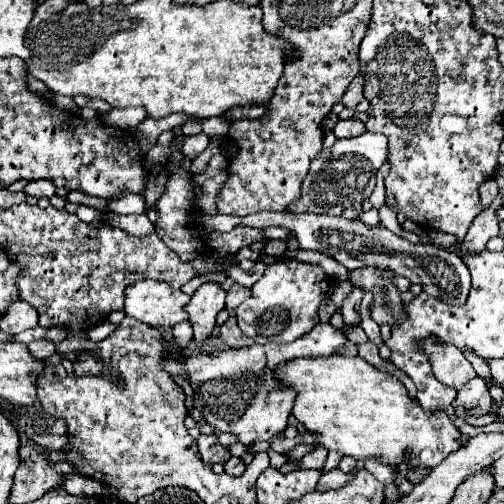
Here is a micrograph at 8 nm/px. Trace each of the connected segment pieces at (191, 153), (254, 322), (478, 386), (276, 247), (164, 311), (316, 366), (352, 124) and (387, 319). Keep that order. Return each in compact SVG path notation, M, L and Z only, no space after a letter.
M198 133L198 135L192 135L192 137L184 137L184 141L180 145L180 151L186 157L194 159L196 155L200 155L208 147L208 143L210 143L210 139L206 137L206 133Z
M296 259L276 261L268 265L260 281L252 287L252 297L236 309L240 329L256 343L290 343L312 331L318 323L318 307L330 287L328 275L312 265Z
M474 377L464 391L458 391L458 397L454 399L452 407L464 407L466 419L474 419L480 415L486 415L492 411L492 397L488 393L486 383L480 377Z
M268 239L266 245L264 245L264 253L268 253L268 255L276 255L276 257L282 257L286 249L288 249L286 241L280 241L280 239Z
M144 279L128 287L124 311L150 327L174 327L176 323L188 319L184 311L188 301L190 297L186 293L168 287L168 283Z
M340 353L328 357L298 357L276 365L276 381L280 387L290 387L296 391L296 401L292 415L300 421L308 433L328 451L340 451L358 461L380 457L386 465L400 465L404 453L410 451L412 467L436 467L452 451L460 449L458 437L462 435L446 415L446 411L424 411L418 401L412 401L406 387L390 373L378 371L368 365L362 357L346 357Z
M346 119L346 121L338 121L336 127L332 129L332 133L338 137L338 139L344 139L344 137L356 137L356 135L362 135L366 131L366 125L356 121L356 119Z
M350 271L350 283L374 295L370 313L378 325L400 323L402 299L400 291L390 281L392 277L394 275L388 275L388 271Z

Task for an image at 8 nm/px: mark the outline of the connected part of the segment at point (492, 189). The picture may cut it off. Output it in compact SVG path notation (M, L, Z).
M494 177L486 179L486 181L484 181L484 183L478 187L478 191L480 191L482 205L484 205L484 207L488 207L488 203L492 203L492 197L494 197L494 195L496 195L496 191L498 191L498 185L496 185Z

